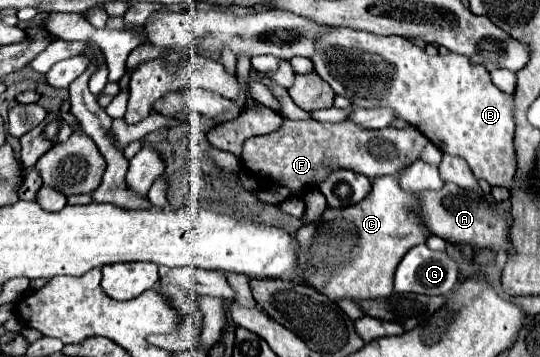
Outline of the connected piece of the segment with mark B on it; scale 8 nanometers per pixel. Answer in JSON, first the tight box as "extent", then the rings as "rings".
{"extent":[311,27,517,187],"rings":[[[337,27],[329,31],[321,41],[317,41],[317,53],[311,59],[315,71],[325,79],[331,89],[349,99],[355,107],[387,107],[399,119],[407,121],[411,127],[419,129],[431,143],[435,143],[443,153],[457,155],[467,161],[477,179],[485,179],[489,185],[507,187],[513,181],[517,167],[513,149],[513,97],[497,89],[483,65],[473,65],[469,57],[459,53],[447,55],[427,55],[421,47],[413,45],[405,37],[381,37],[349,27]]]}

